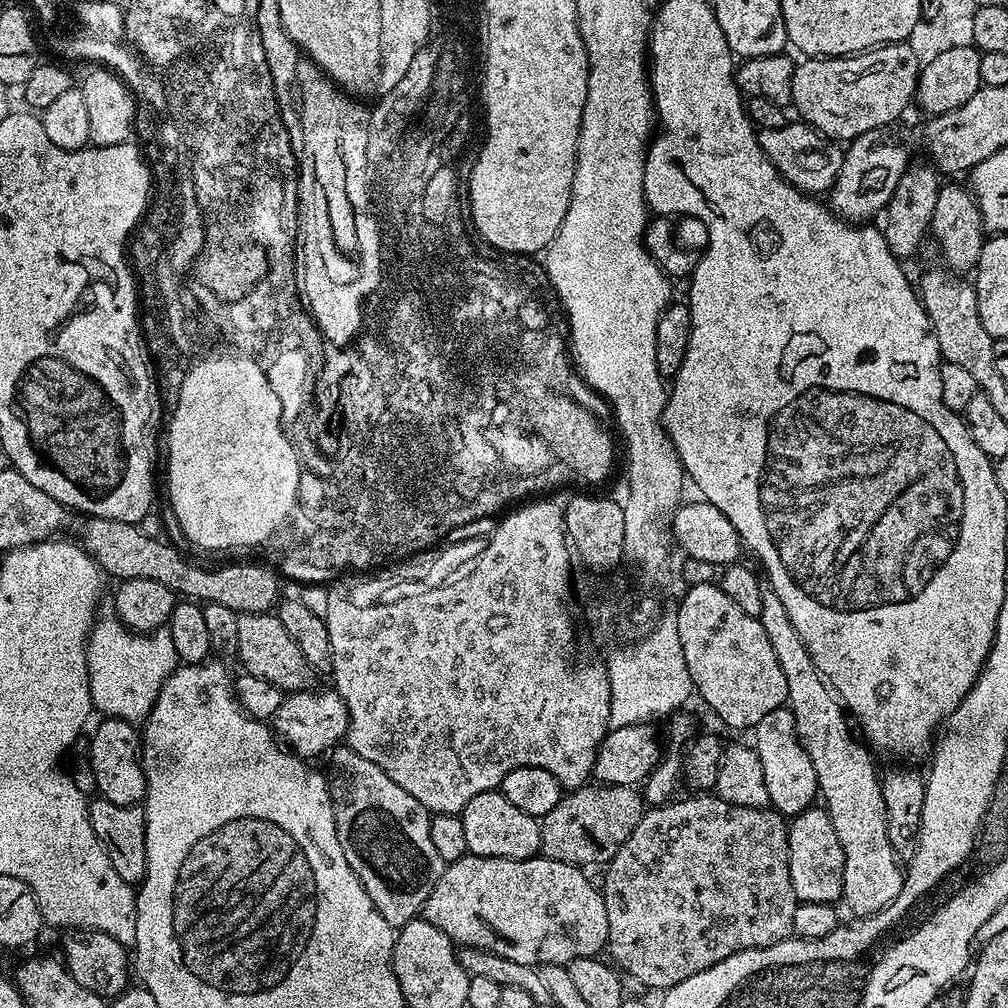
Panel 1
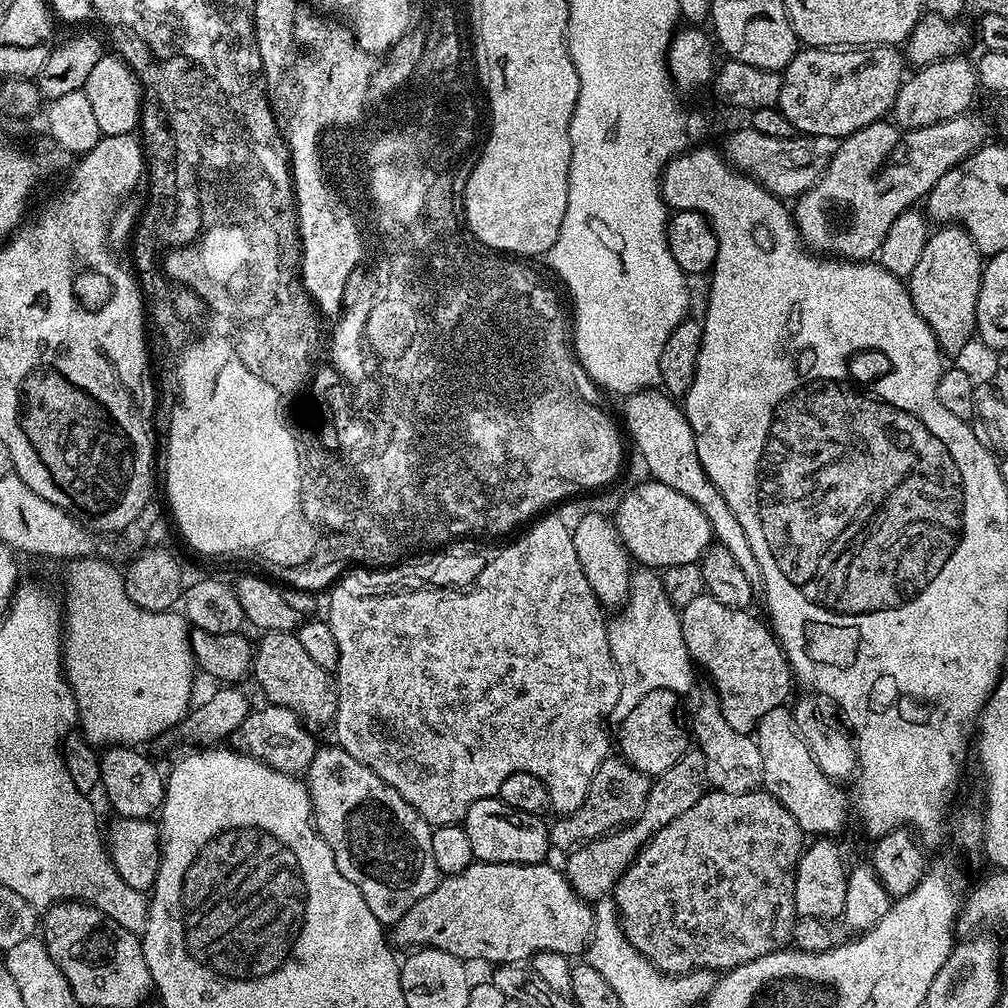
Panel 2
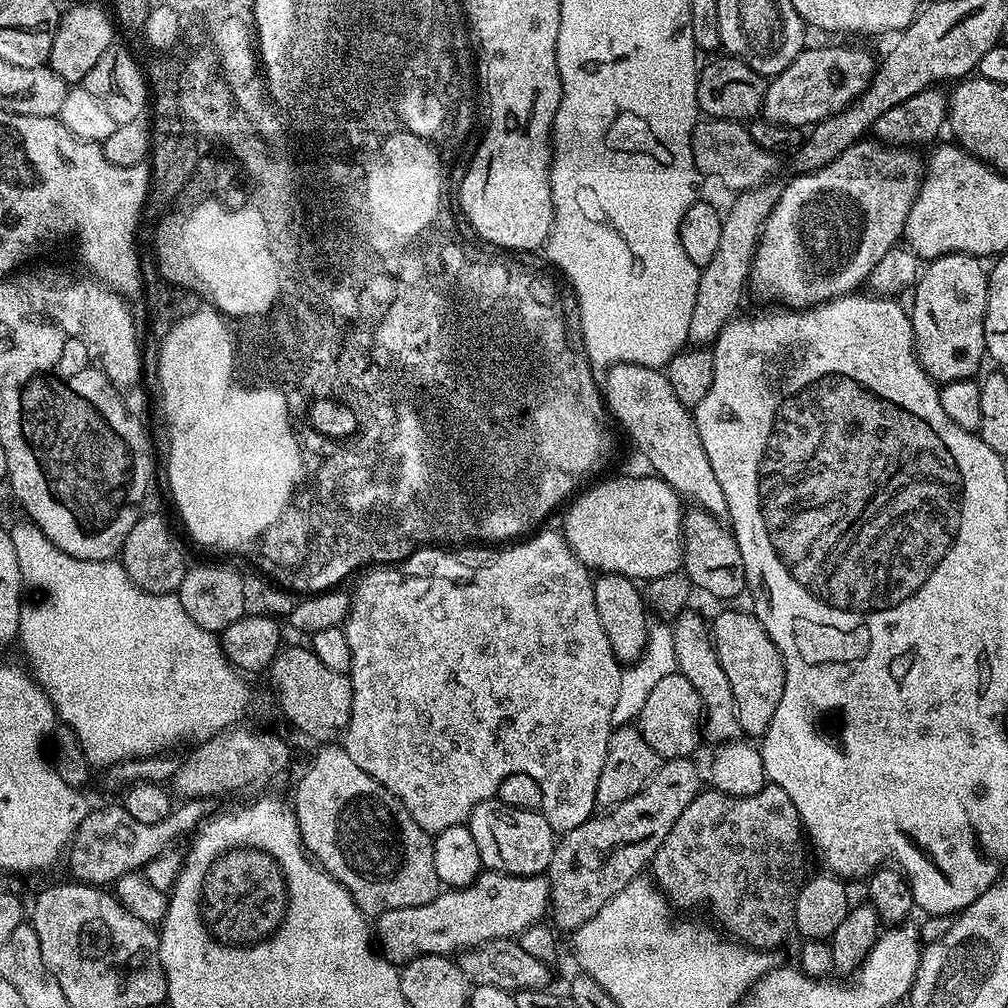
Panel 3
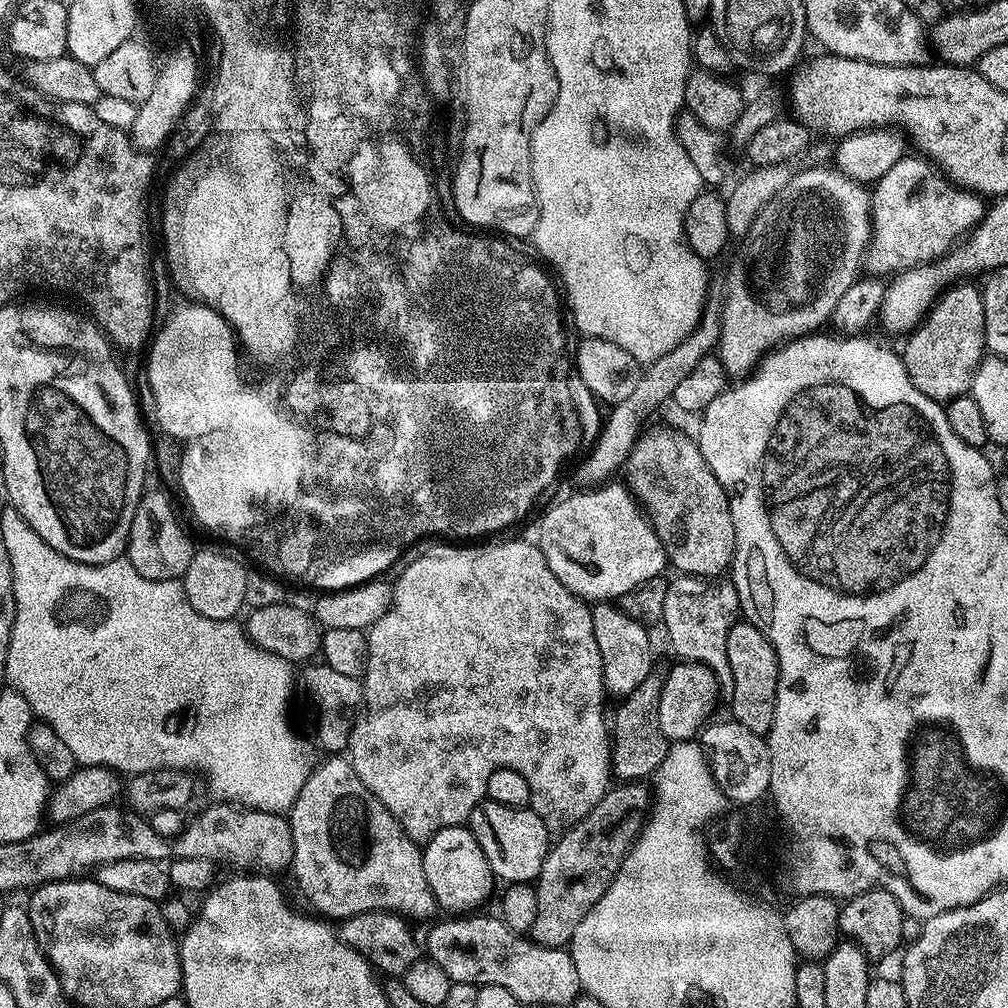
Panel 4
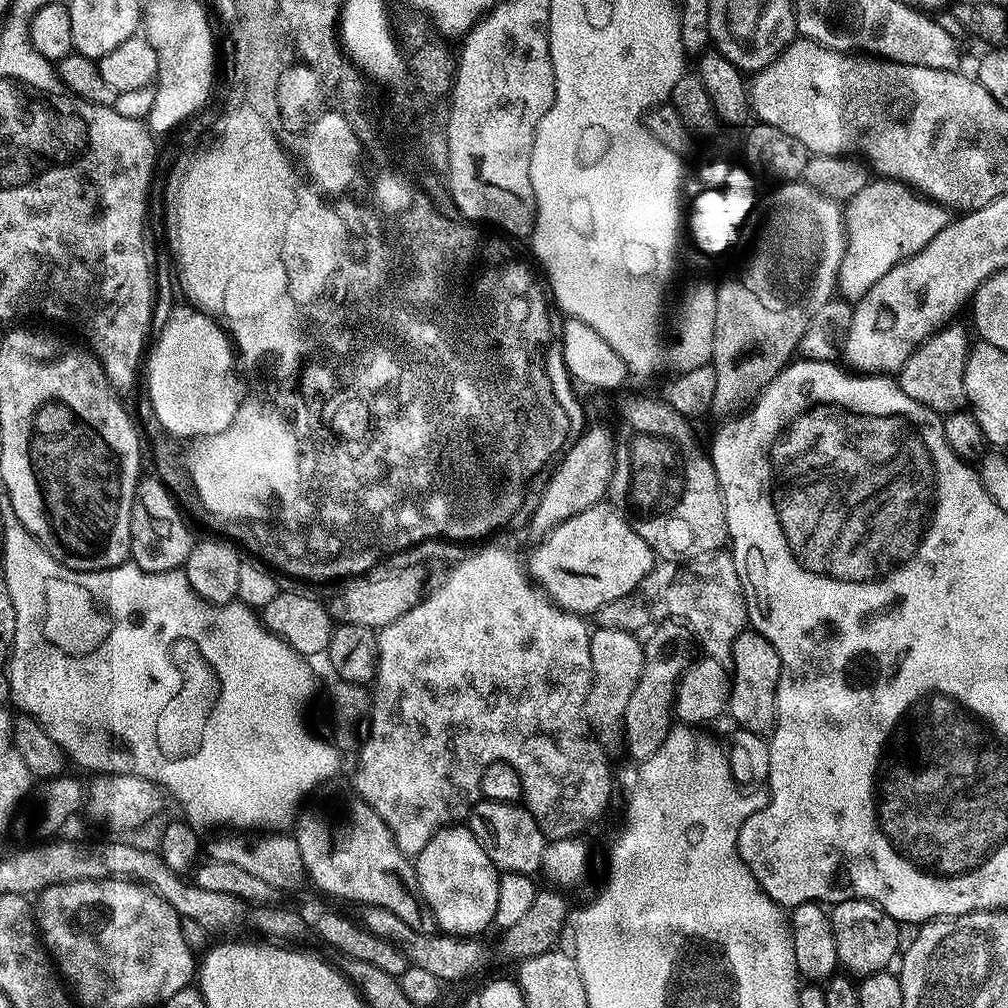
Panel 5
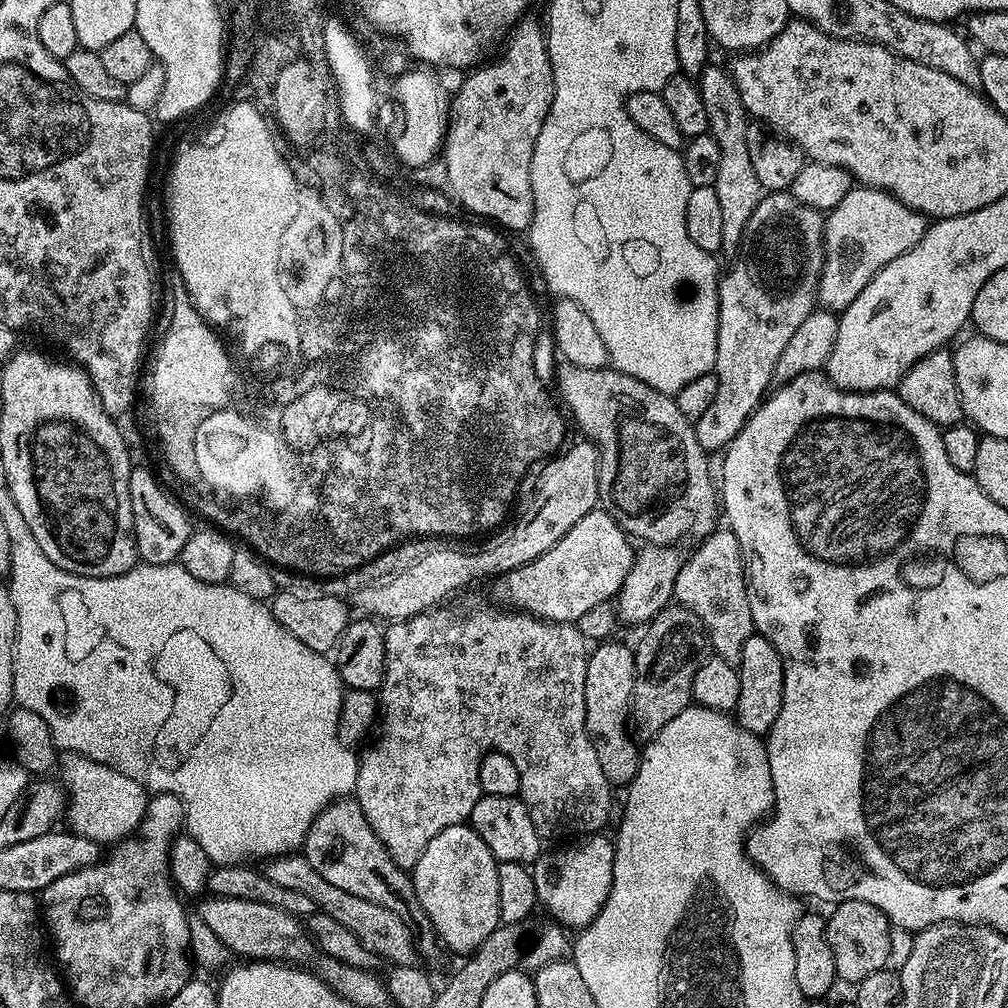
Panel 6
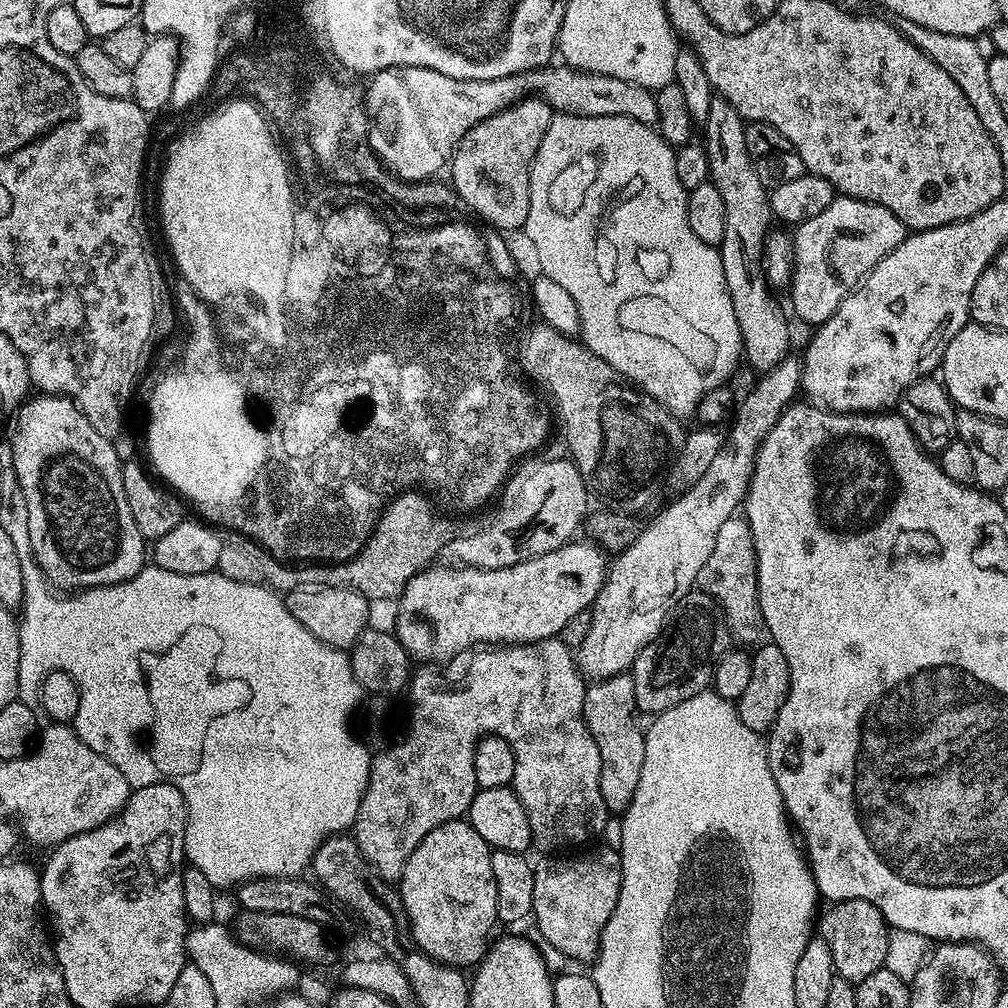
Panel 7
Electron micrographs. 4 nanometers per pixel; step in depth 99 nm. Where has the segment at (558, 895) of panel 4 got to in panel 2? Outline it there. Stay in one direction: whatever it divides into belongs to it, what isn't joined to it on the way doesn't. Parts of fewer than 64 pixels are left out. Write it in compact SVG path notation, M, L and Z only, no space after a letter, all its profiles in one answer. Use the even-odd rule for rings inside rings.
M689 750L680 761L670 766L670 770L666 770L661 776L652 780L652 789L648 795L644 812L637 820L633 820L632 823L598 840L590 840L586 844L581 844L579 848L573 848L567 853L566 875L572 889L580 895L582 900L603 901L607 897L604 895L607 892L609 895L615 889L620 876L634 862L634 858L647 844L648 839L658 830L662 830L666 822L674 822L678 814L690 810L690 806L694 806L694 802L698 802L698 798L702 798L709 788L710 785L706 778L706 758L699 750Z

